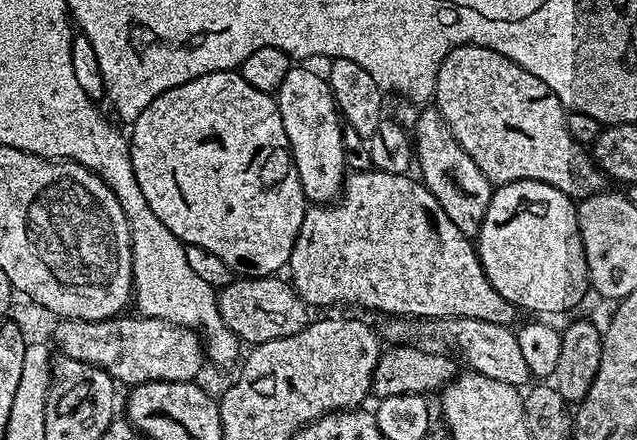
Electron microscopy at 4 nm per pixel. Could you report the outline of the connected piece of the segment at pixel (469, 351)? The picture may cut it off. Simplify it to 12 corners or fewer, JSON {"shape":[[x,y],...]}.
{"shape":[[449,316],[422,328],[465,367],[526,386],[532,377],[513,327]]}

